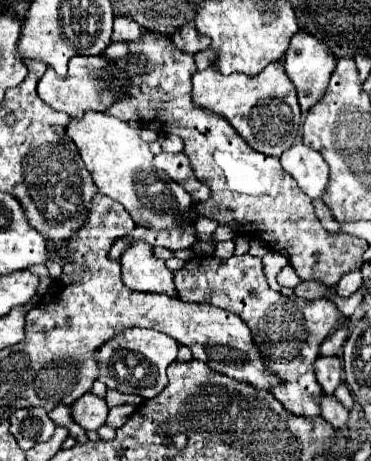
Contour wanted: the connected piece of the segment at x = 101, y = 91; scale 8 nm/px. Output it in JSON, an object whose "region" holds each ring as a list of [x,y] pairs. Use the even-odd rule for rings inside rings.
{"region":[[[74,55],[68,63],[66,77],[58,77],[56,71],[52,71],[50,67],[46,69],[42,79],[38,81],[38,95],[52,109],[64,111],[70,117],[82,117],[82,113],[86,113],[88,109],[106,111],[114,101],[124,97],[124,93],[128,91],[128,85],[130,85],[130,81],[126,79],[124,69],[116,67],[114,61],[108,61],[102,55],[98,55],[98,57]]]}

